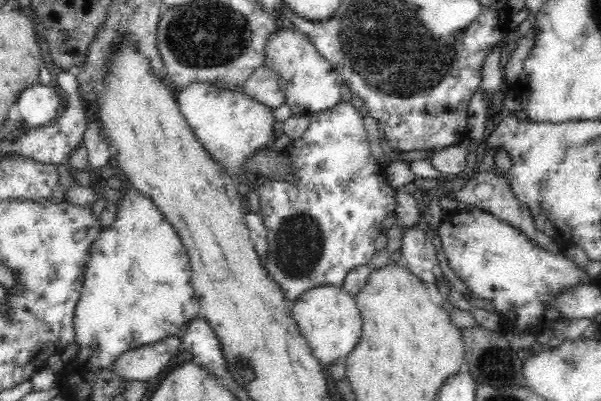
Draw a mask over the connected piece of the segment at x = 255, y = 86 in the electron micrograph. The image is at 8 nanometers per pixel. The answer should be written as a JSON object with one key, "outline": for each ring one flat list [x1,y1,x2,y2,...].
{"outline":[[269,65,260,66,252,75,248,76,242,86,243,92,247,93,248,97,255,98,262,105,277,108,285,103,279,77]]}

